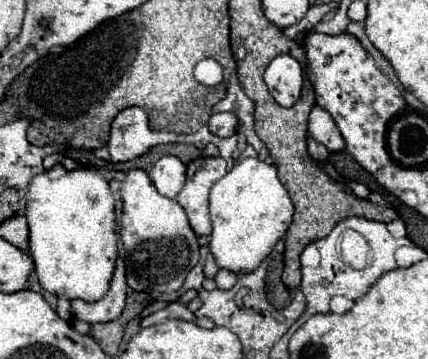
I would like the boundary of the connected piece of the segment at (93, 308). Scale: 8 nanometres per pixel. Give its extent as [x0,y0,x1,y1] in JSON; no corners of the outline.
[71,259,131,323]

